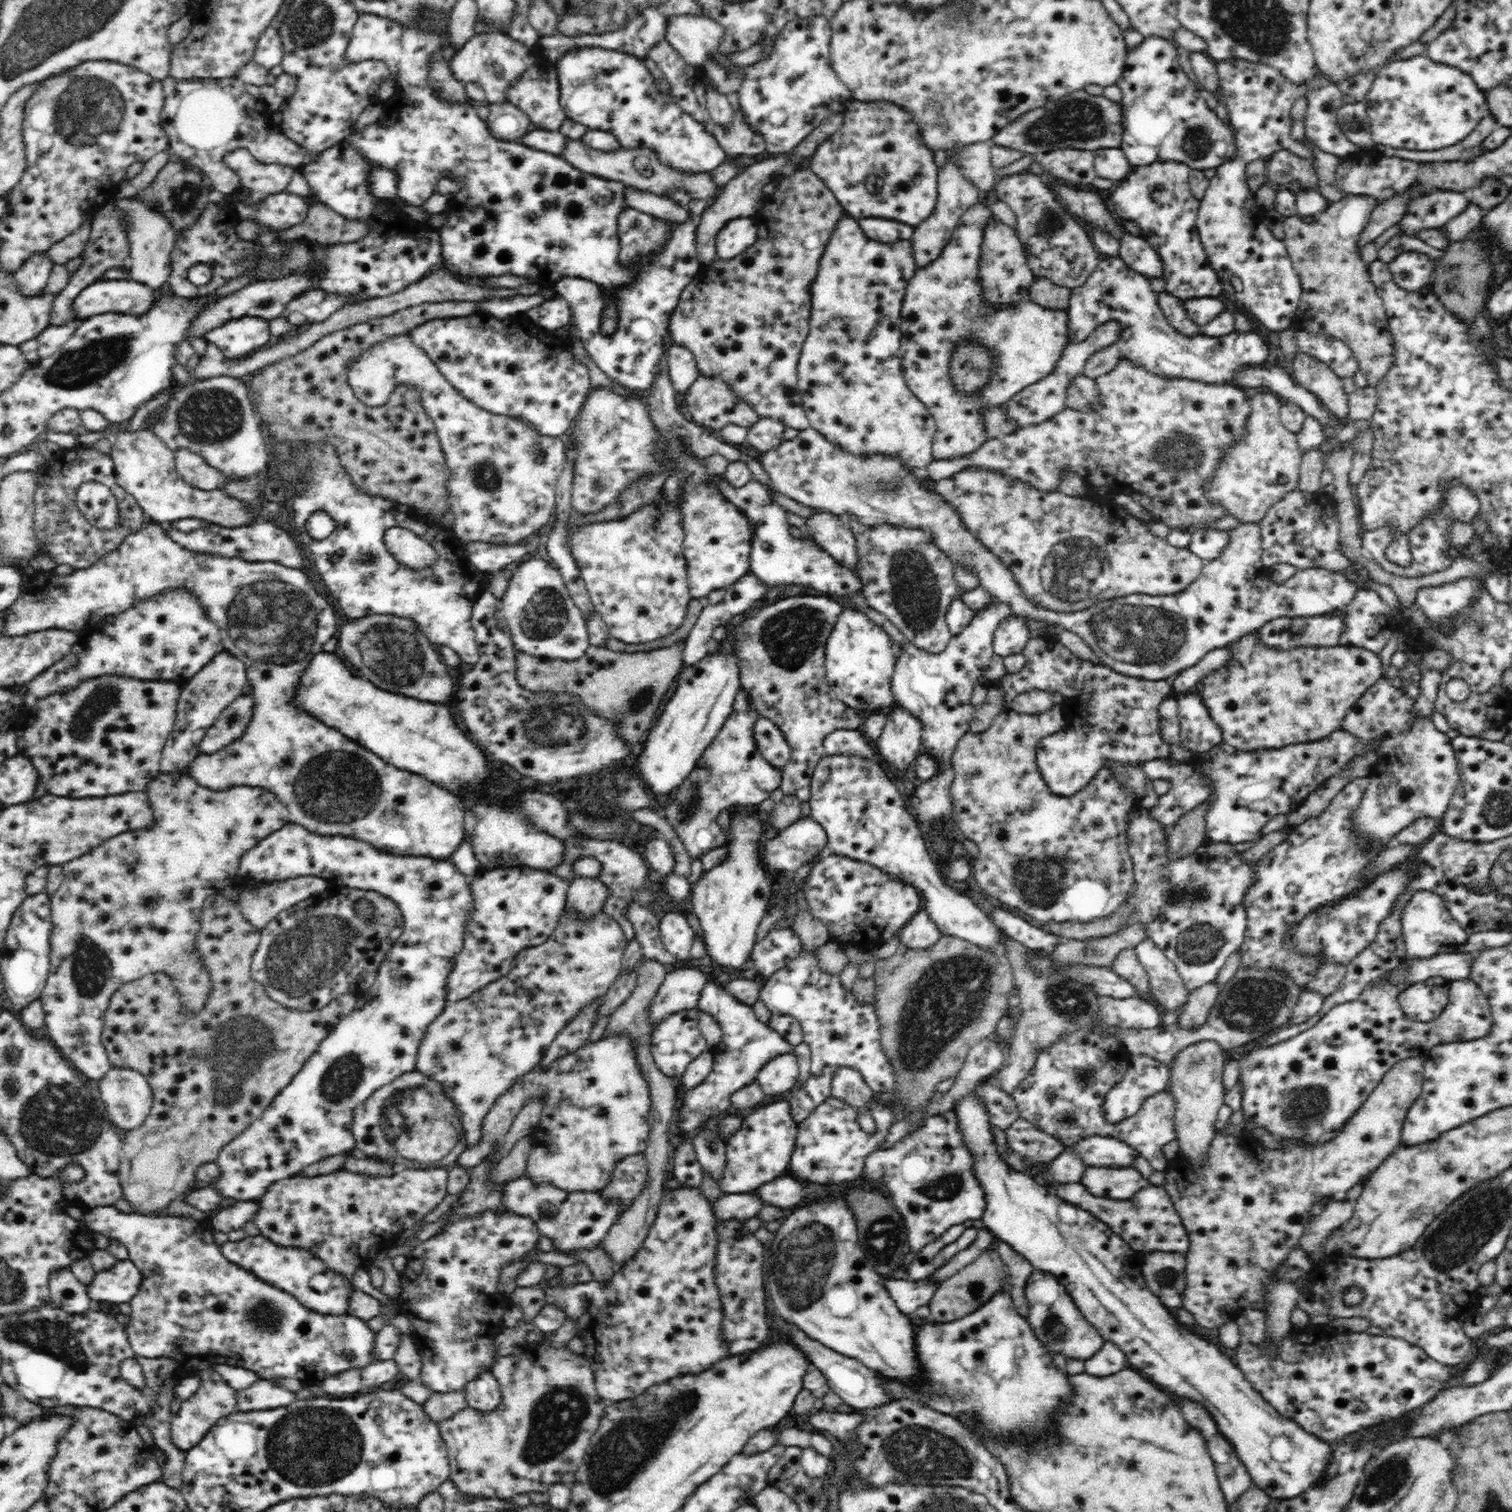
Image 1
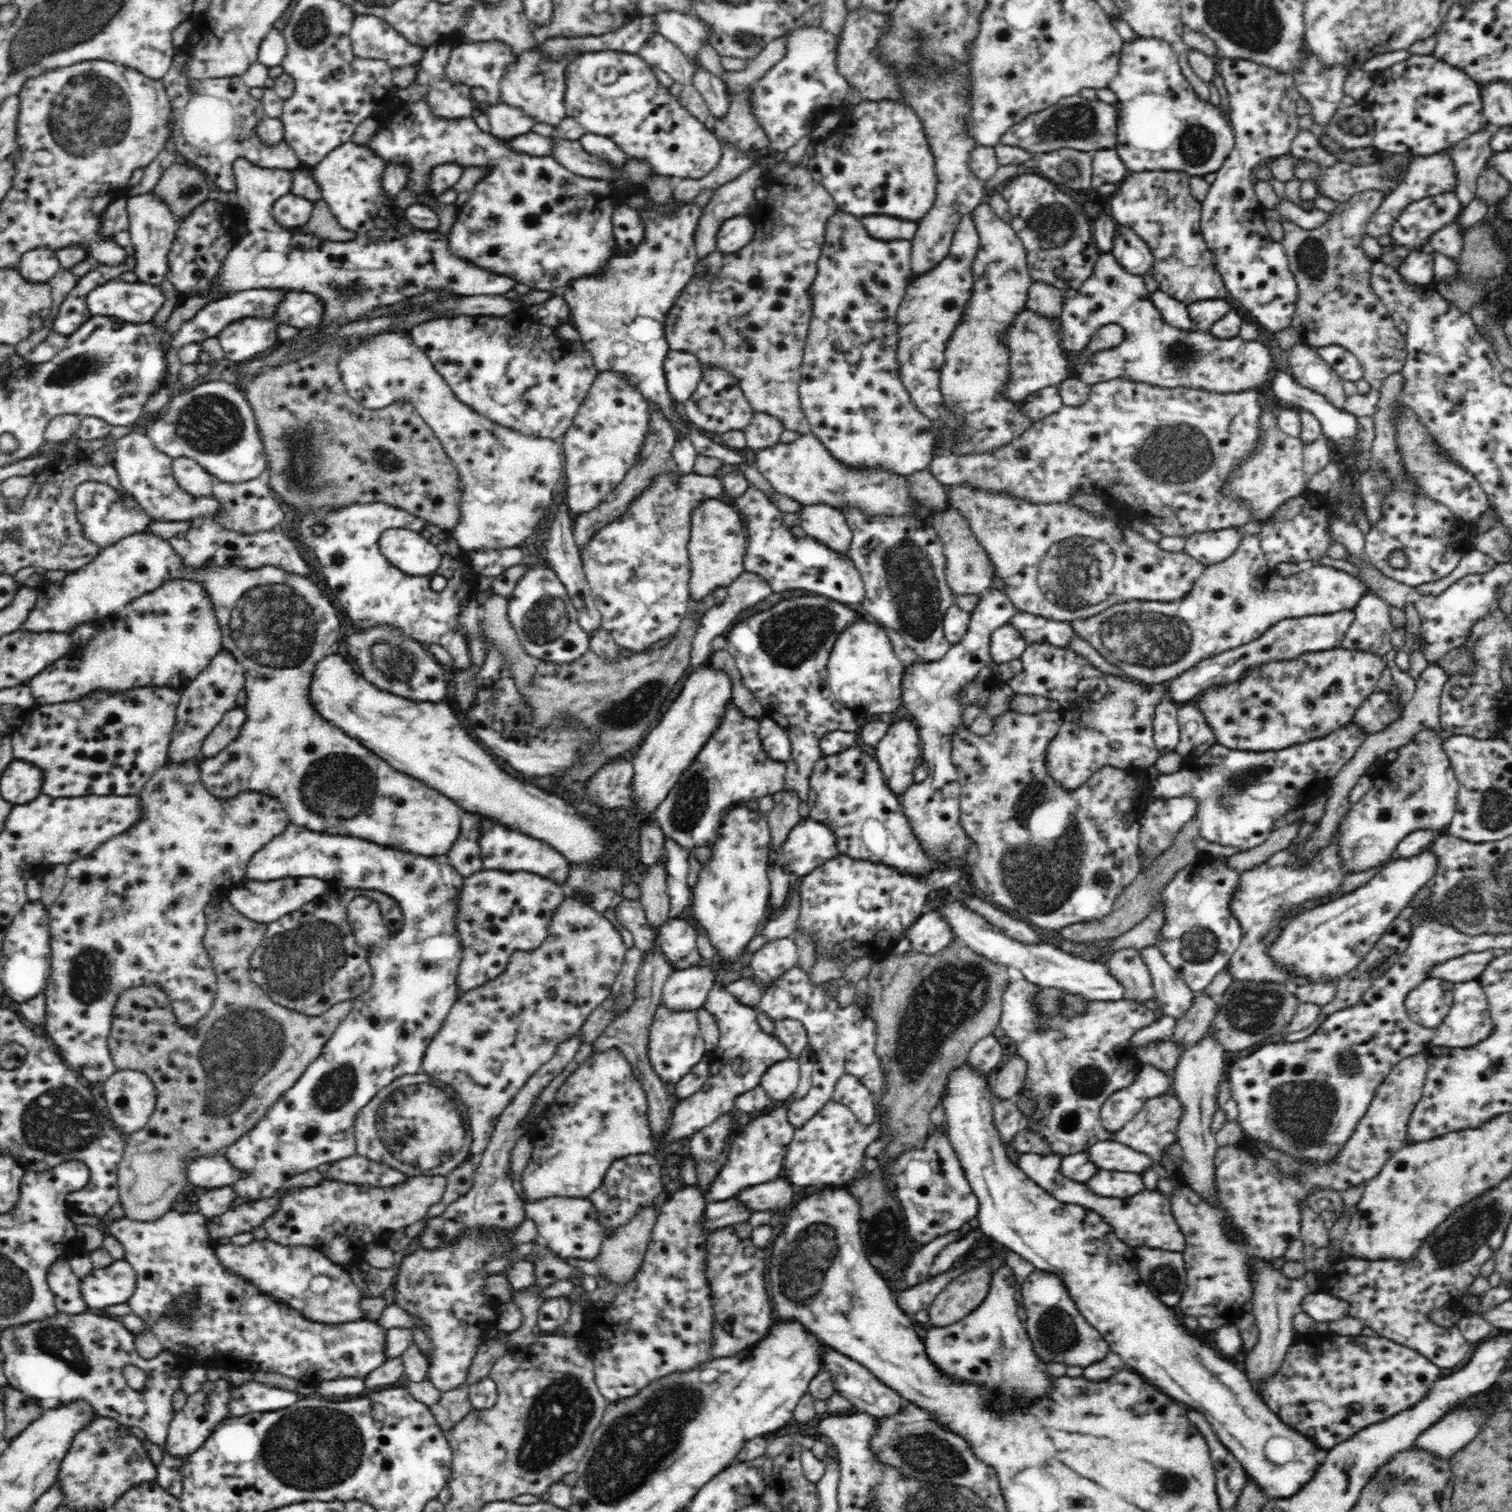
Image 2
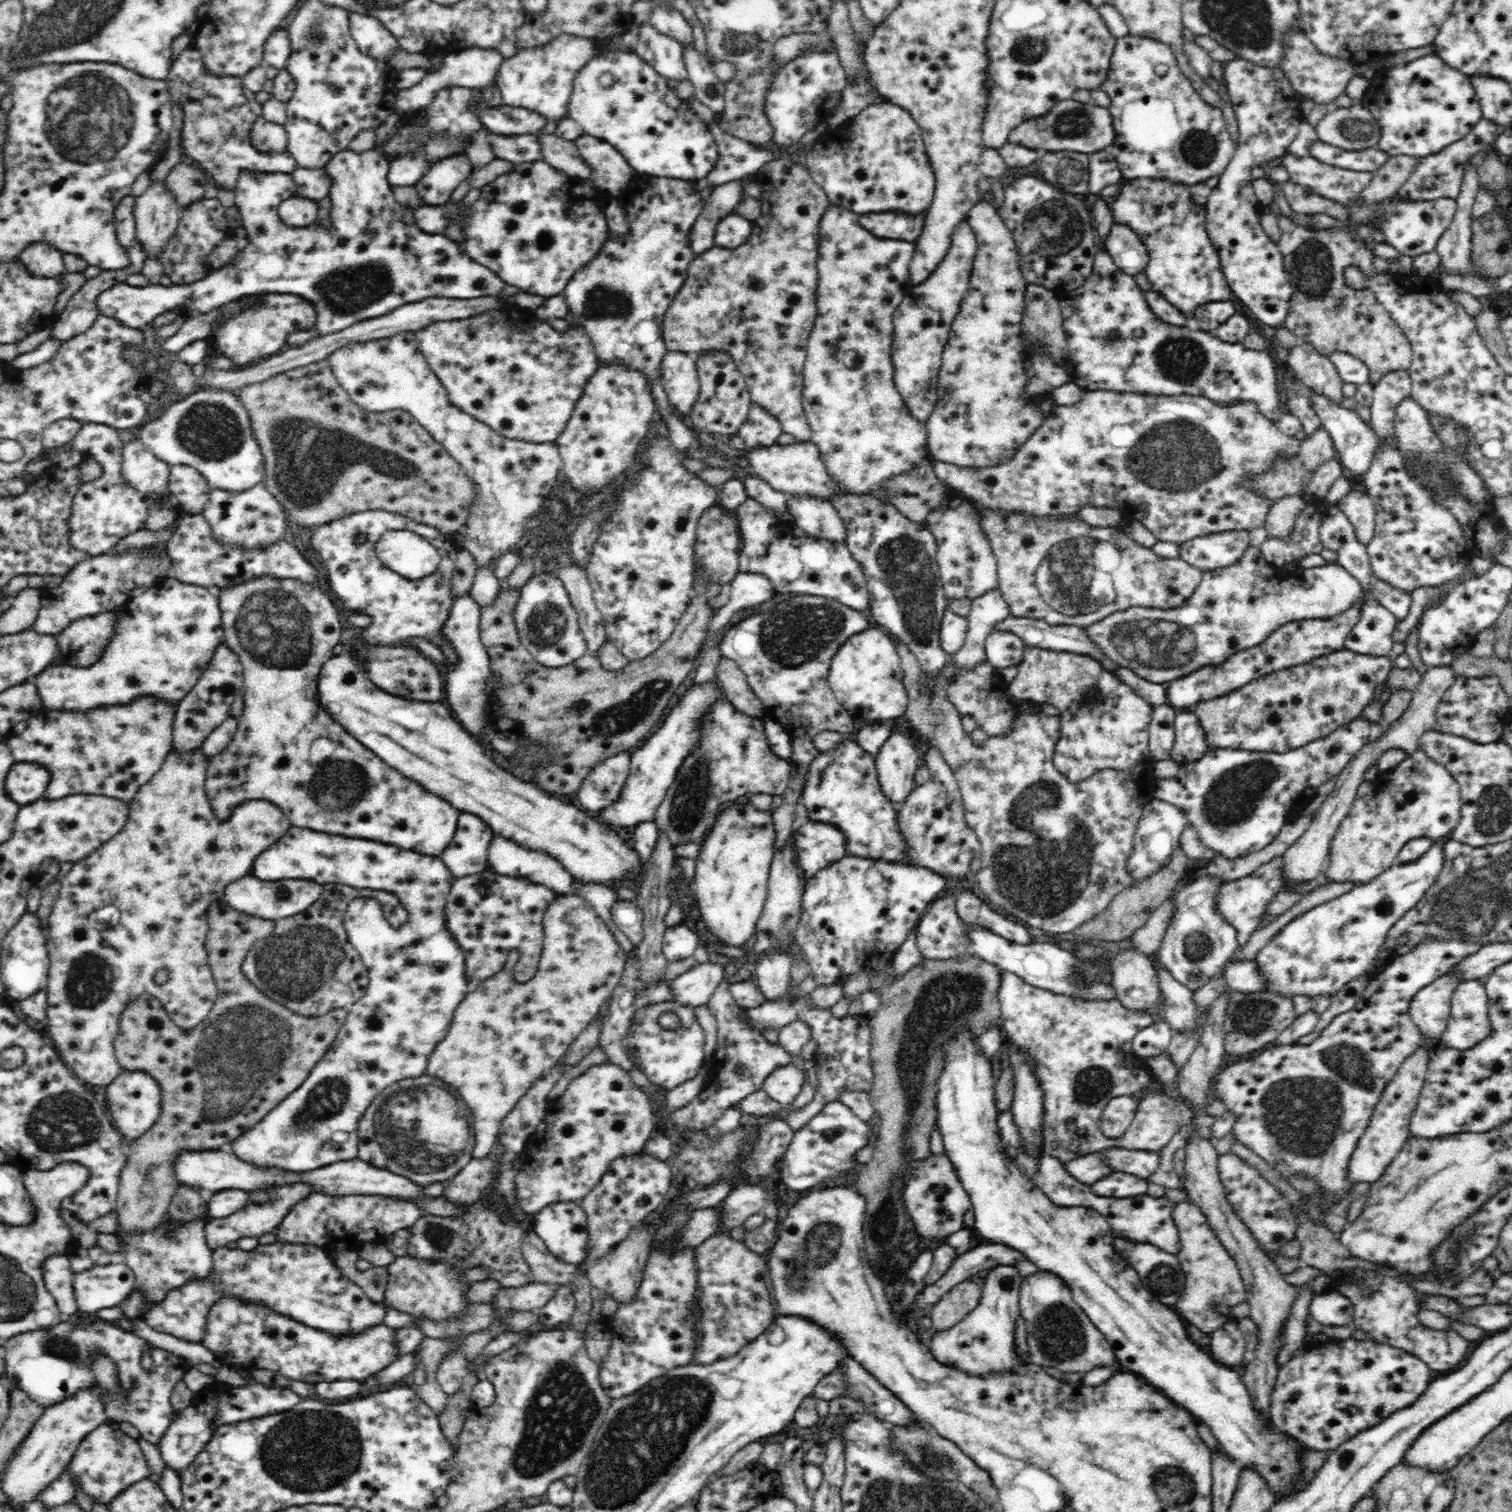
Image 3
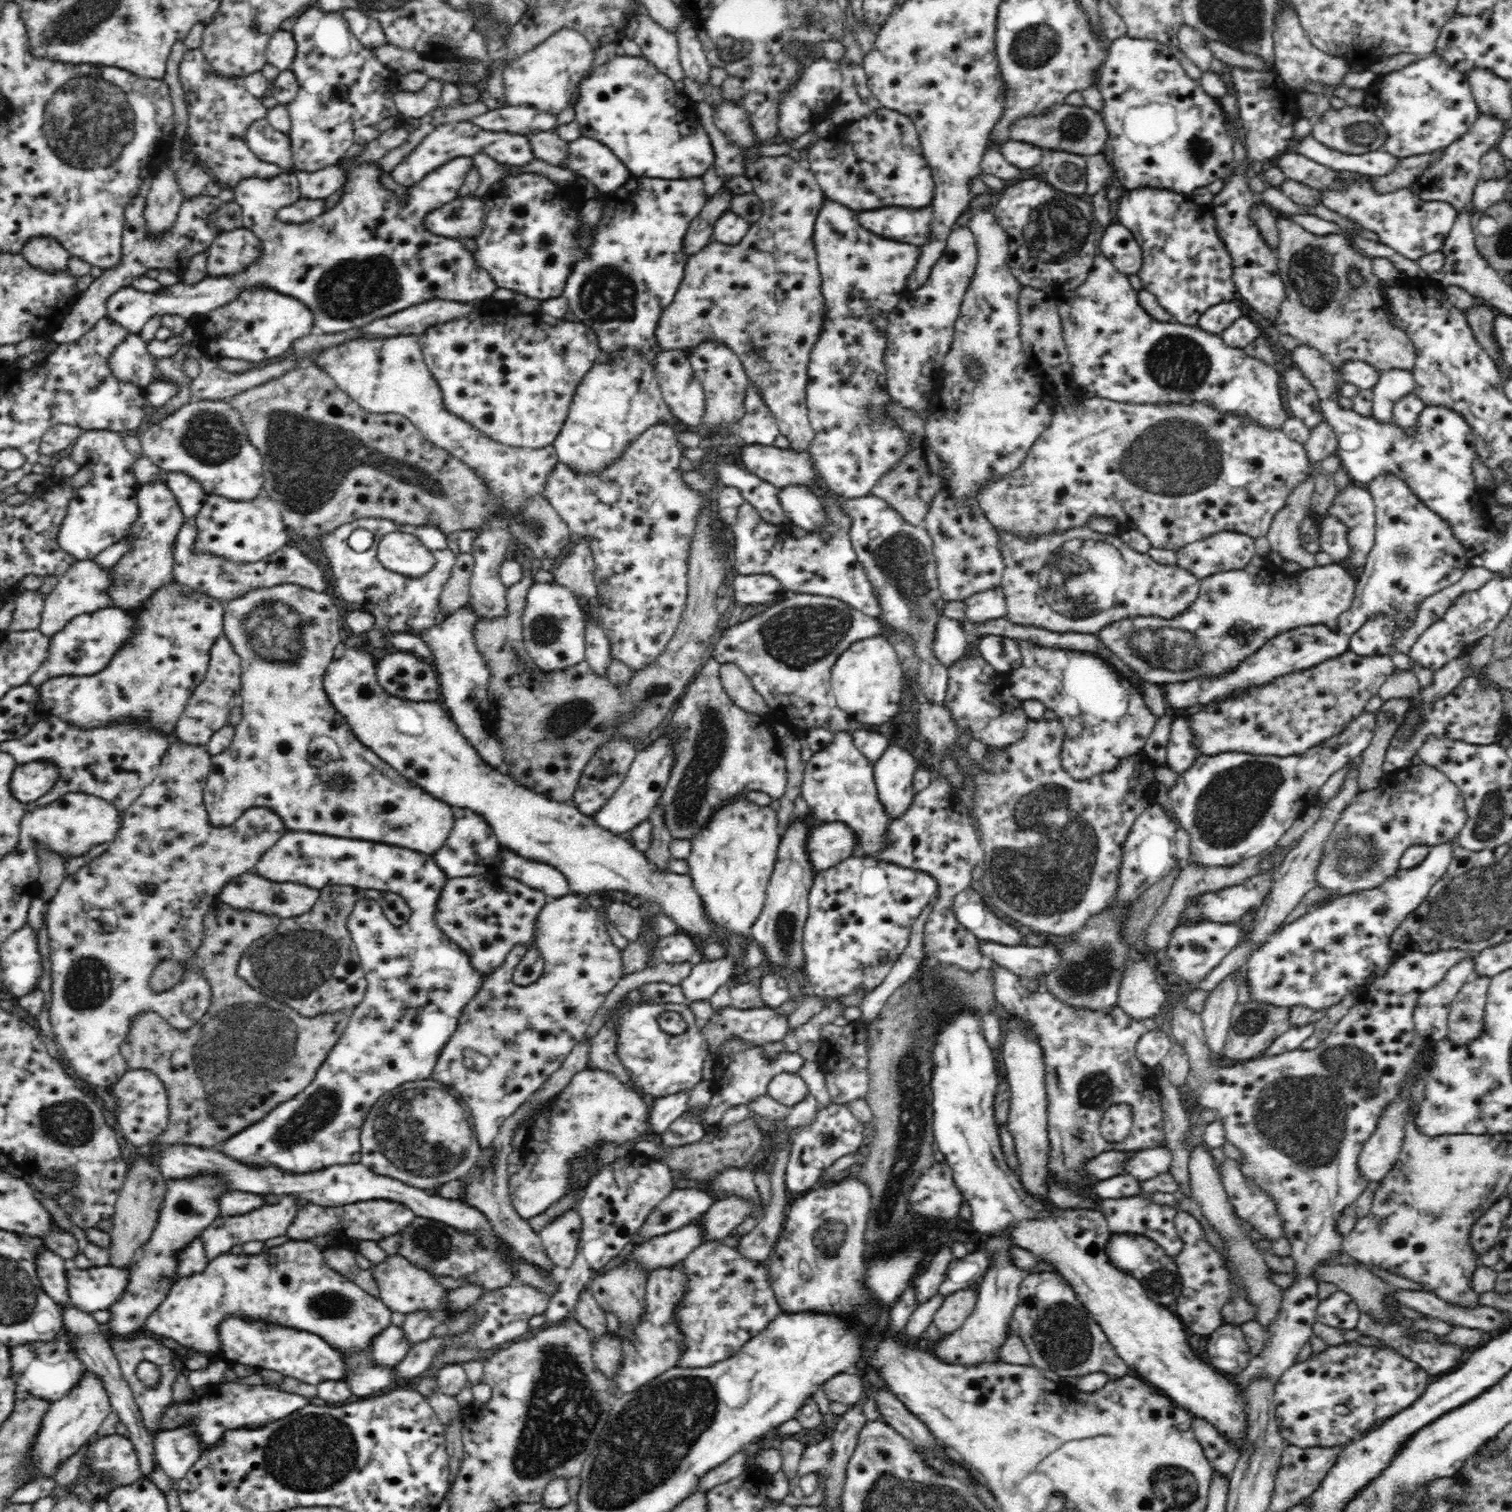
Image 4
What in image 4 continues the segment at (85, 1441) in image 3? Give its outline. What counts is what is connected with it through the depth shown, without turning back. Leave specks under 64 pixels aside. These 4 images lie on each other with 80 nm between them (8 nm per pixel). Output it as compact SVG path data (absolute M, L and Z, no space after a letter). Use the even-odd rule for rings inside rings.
M118 1433L90 1444L86 1457L92 1463L91 1472L109 1476L115 1486L128 1486L141 1478L140 1461L132 1441Z

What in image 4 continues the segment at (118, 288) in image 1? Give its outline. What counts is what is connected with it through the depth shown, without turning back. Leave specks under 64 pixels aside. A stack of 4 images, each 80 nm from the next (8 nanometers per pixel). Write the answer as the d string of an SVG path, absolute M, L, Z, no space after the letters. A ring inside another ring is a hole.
M454 158L450 162L431 171L412 187L407 188L406 202L401 202L397 194L382 187L379 177L384 174L376 164L364 164L350 170L348 182L341 192L341 201L327 209L320 217L302 225L283 224L276 219L280 208L293 205L302 200L300 182L296 174L282 173L275 178L261 180L248 178L232 188L234 201L243 210L243 224L261 240L261 257L252 266L238 274L226 274L226 277L203 278L195 285L179 282L167 287L162 294L143 294L131 286L122 292L110 296L107 314L118 324L126 327L133 335L138 335L142 326L156 314L178 314L186 320L233 302L244 290L254 290L254 286L266 286L279 294L296 298L305 304L314 315L313 326L317 333L336 334L350 329L359 329L370 322L390 316L401 310L426 304L432 300L472 303L478 300L488 301L497 289L490 284L490 277L483 274L482 268L471 251L458 239L440 238L426 229L424 218L433 210L452 203L459 198L459 189L465 182L466 174L473 167L473 158Z

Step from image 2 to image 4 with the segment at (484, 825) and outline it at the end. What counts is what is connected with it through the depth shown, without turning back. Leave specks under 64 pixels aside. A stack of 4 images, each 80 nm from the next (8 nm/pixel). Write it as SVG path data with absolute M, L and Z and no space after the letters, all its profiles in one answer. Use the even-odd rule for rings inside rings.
M503 847L498 852L498 860L501 861L501 874L518 879L532 889L542 891L548 900L571 894L566 877L556 867L546 862L526 859Z

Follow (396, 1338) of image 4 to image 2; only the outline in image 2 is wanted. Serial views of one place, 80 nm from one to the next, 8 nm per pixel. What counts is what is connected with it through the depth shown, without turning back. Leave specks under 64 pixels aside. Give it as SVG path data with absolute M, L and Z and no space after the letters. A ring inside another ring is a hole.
M168 1211L155 1221L132 1221L122 1217L106 1226L105 1235L116 1237L124 1248L125 1262L136 1271L136 1287L127 1303L136 1316L140 1316L150 1332L136 1336L136 1350L140 1357L150 1360L162 1350L184 1352L184 1348L196 1348L206 1358L212 1360L212 1366L230 1371L274 1371L317 1386L320 1382L341 1378L355 1378L362 1382L368 1373L381 1367L388 1360L385 1353L387 1329L379 1326L377 1321L364 1319L338 1325L324 1325L311 1322L300 1312L259 1292L254 1285L228 1273L219 1264L216 1248L217 1241L209 1237L207 1222L209 1218L202 1212L180 1215L177 1211ZM186 1292L199 1296L197 1307L187 1325L180 1325L178 1319L170 1319L168 1312L172 1302Z

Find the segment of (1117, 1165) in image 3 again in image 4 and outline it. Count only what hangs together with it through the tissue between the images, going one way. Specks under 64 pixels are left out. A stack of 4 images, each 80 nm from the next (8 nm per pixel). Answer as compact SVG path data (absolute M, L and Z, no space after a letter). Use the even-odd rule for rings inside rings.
M1155 1147L1136 1151L1136 1154L1126 1162L1125 1169L1140 1182L1170 1173L1172 1164L1174 1164L1172 1152L1167 1147Z

